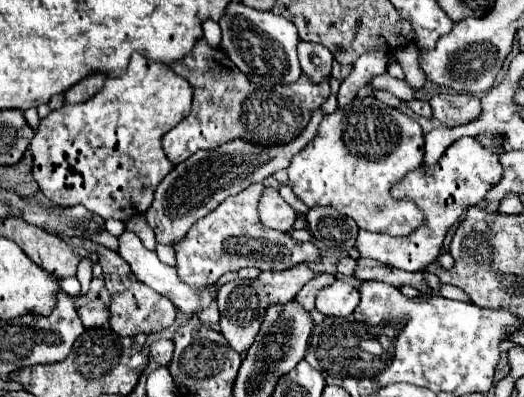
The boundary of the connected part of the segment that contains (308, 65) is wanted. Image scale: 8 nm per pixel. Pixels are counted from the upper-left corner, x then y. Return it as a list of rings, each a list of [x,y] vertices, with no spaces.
[[[299,42],[299,62],[305,74],[313,82],[321,82],[331,76],[331,66],[333,66],[333,54],[319,44],[311,42]]]

